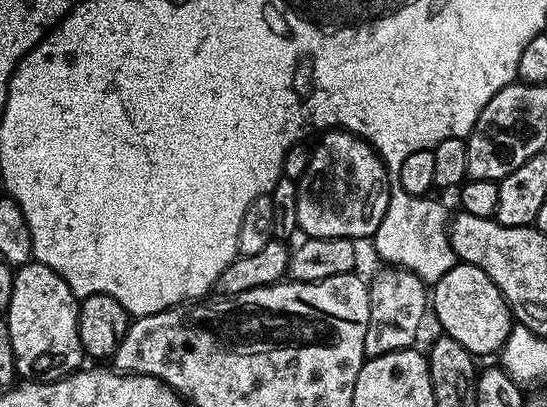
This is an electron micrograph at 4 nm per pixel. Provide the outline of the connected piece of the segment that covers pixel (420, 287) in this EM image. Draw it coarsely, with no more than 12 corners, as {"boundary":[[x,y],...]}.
{"boundary":[[420,277],[369,282],[365,358],[411,348],[428,311]]}

